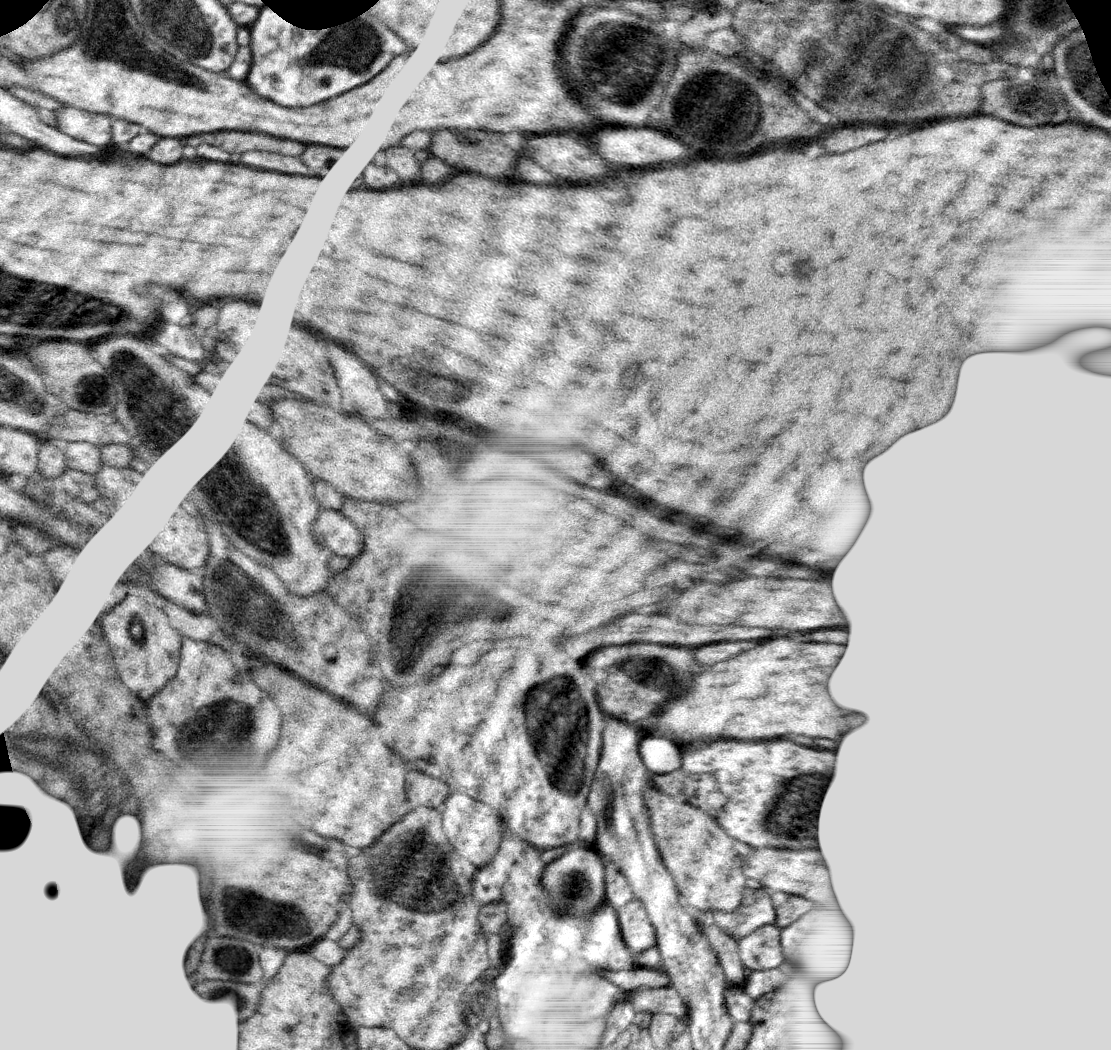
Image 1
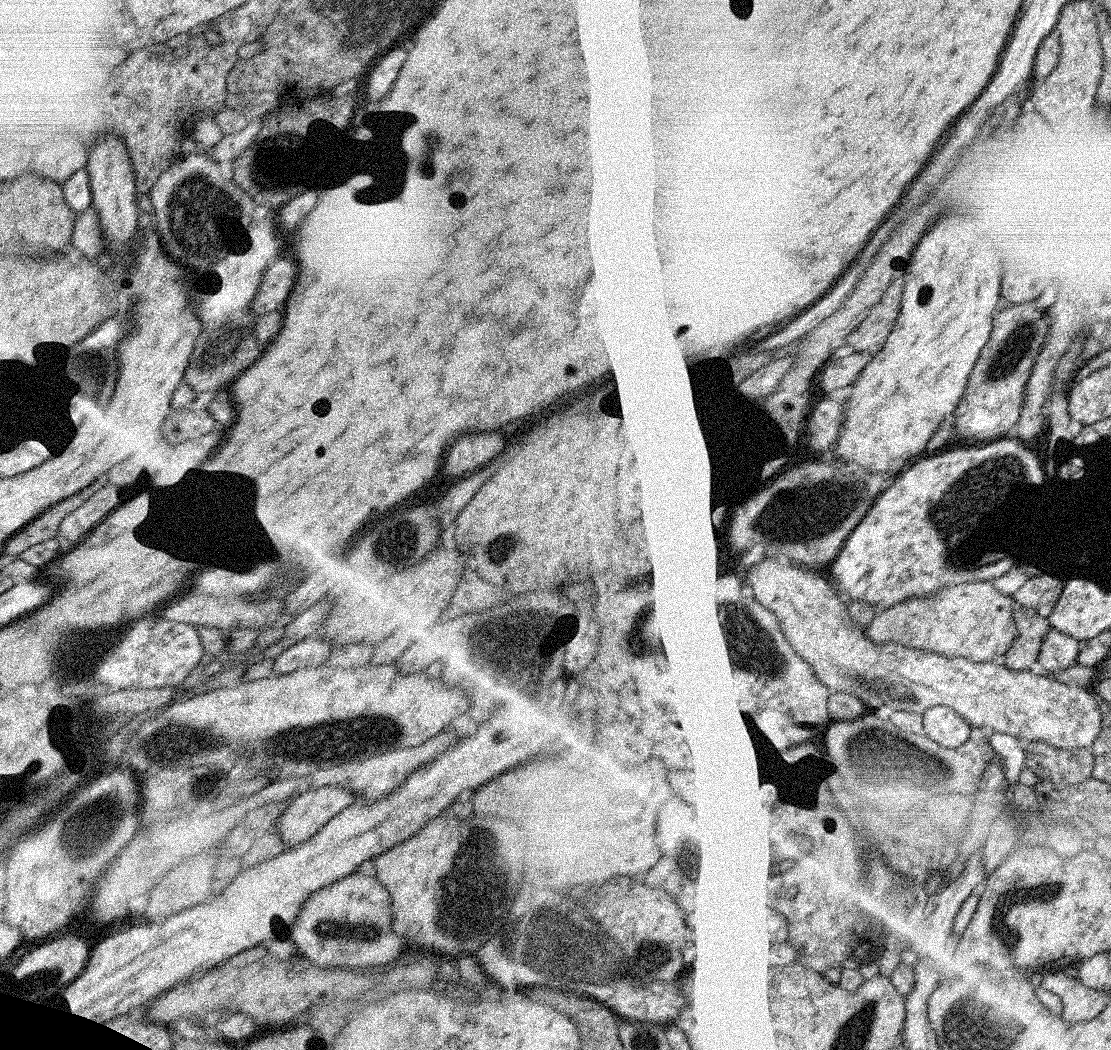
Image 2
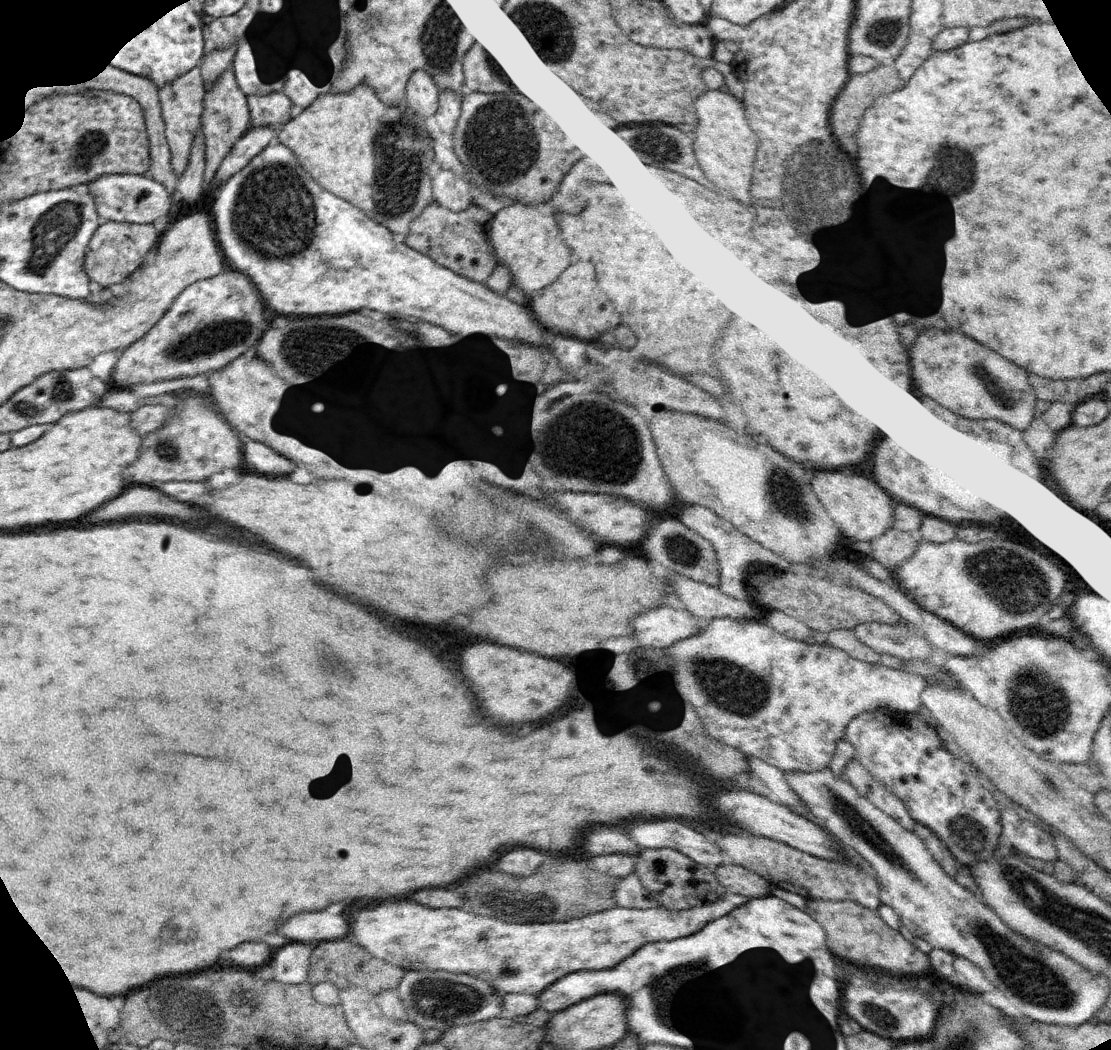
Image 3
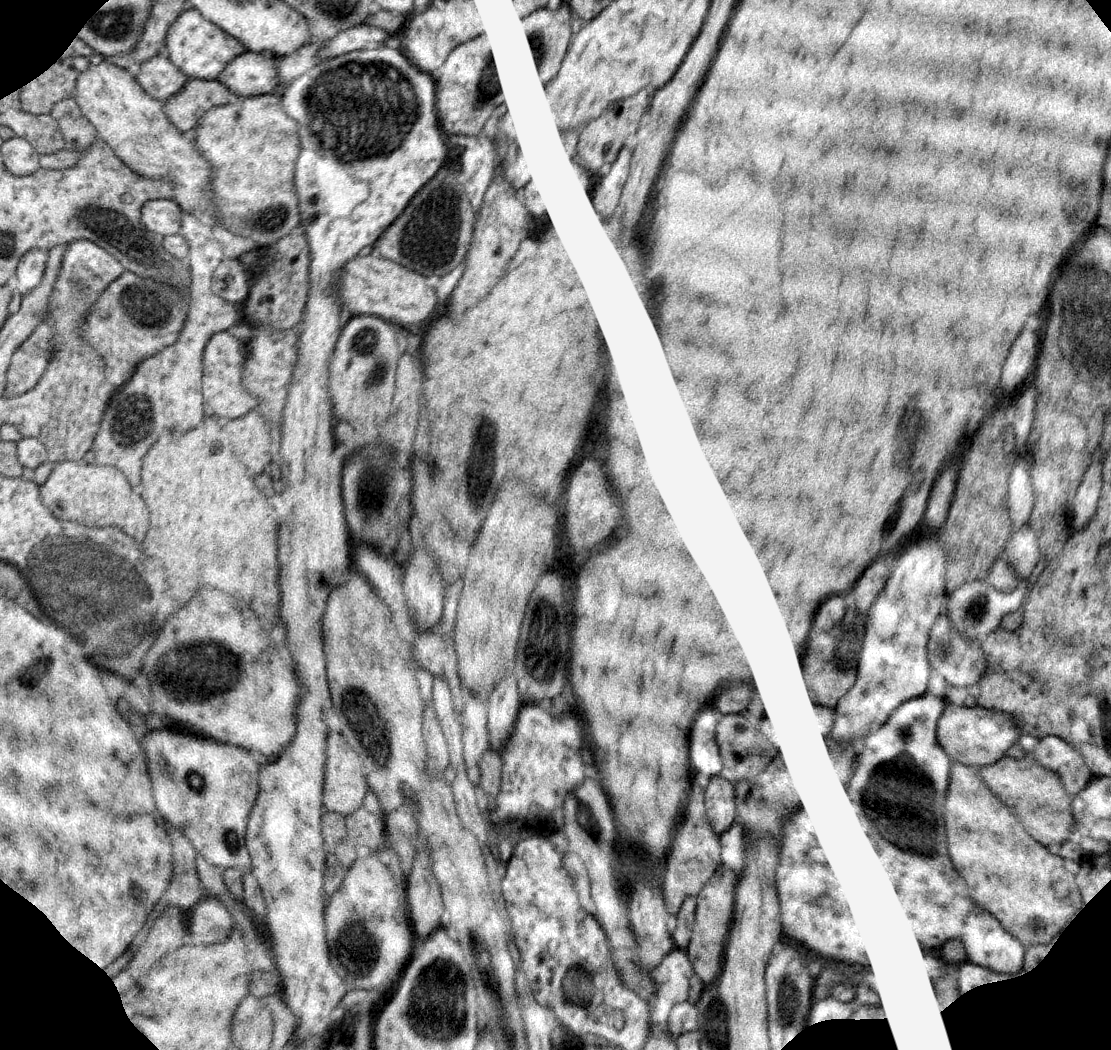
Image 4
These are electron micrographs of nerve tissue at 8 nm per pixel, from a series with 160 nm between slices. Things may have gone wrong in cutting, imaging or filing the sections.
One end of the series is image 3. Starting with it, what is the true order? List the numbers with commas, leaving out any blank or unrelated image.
3, 4, 2, 1

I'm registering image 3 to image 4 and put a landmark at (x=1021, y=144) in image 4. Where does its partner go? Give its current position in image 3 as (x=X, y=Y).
(x=83, y=896)

